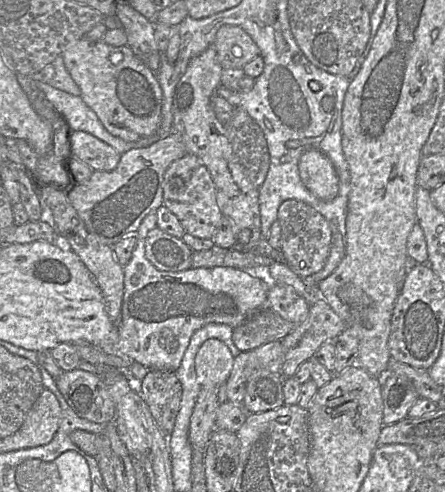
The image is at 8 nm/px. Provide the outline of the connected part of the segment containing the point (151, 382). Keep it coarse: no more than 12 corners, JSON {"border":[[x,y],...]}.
{"border":[[150,369],[141,396],[165,436],[181,394],[175,372]]}

